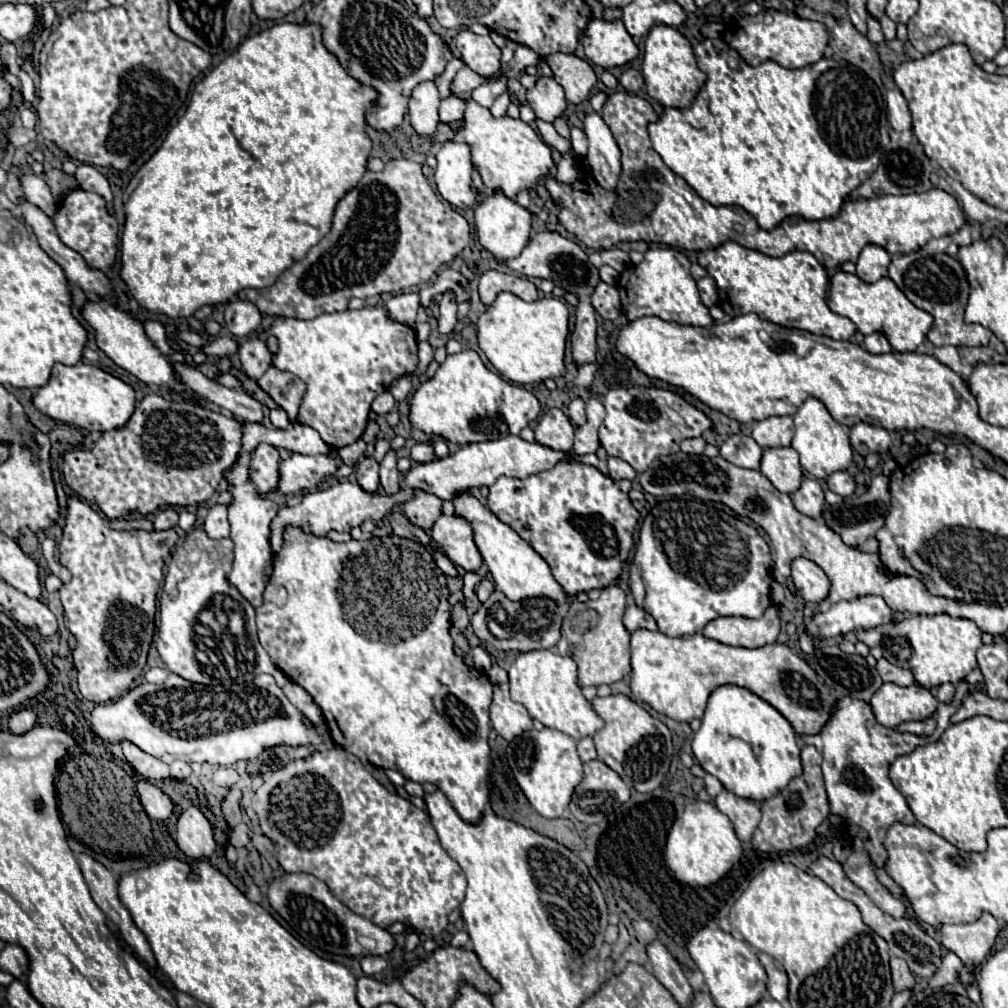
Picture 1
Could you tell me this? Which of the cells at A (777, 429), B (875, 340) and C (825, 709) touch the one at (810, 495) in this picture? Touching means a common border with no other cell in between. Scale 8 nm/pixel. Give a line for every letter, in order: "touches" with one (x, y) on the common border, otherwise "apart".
A: apart
B: apart
C: apart

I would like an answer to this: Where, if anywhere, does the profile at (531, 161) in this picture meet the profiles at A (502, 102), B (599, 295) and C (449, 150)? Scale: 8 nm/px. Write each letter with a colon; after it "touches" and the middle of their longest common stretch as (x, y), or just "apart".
A: touches (495, 116)
B: apart
C: touches (469, 150)

